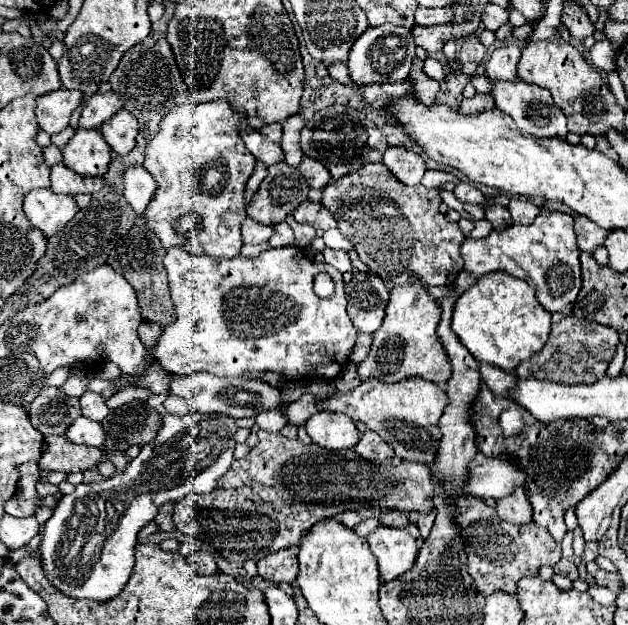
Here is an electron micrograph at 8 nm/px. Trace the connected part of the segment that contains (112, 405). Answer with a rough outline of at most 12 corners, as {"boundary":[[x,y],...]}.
{"boundary":[[129,387],[106,401],[112,411],[136,399],[147,401],[147,389]]}

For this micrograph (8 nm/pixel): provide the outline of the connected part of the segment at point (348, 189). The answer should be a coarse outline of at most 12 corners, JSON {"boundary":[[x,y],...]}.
{"boundary":[[382,163],[322,205],[382,281],[442,285],[466,237]]}

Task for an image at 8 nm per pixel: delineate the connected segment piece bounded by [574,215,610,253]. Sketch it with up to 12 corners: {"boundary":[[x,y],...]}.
{"boundary":[[574,217],[578,247],[594,253],[608,229],[586,217]]}

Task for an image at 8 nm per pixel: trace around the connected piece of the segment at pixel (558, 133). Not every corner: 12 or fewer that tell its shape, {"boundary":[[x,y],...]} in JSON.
{"boundary":[[498,81],[496,107],[532,137],[566,137],[566,115],[548,97],[534,105],[532,85]]}

